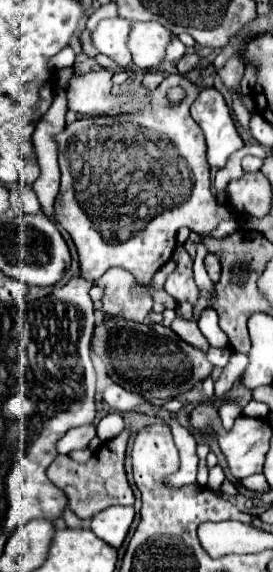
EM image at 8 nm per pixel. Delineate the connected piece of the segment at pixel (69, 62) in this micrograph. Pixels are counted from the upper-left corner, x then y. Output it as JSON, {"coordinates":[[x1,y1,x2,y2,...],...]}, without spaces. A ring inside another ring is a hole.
{"coordinates":[[66,47,66,49,62,49,58,55,54,55,52,57,52,61,50,61,50,67,52,69,62,69,62,67,72,67,74,65,74,51,72,51,72,47]]}

